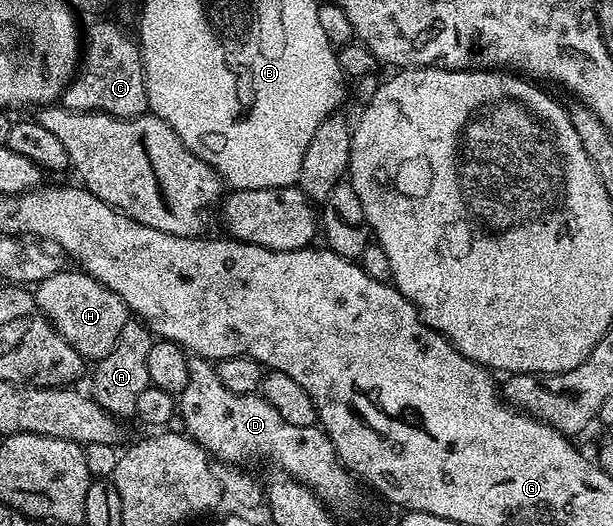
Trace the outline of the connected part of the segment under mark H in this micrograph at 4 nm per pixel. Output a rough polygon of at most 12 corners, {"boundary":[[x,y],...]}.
{"boundary":[[80,270],[35,286],[53,329],[86,361],[119,342],[123,298]]}

